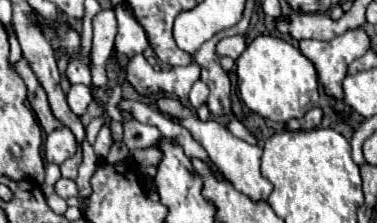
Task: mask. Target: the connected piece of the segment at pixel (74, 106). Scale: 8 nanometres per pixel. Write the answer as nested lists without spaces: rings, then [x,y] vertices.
[[[72,84],[70,86],[70,92],[68,92],[68,106],[70,110],[76,114],[76,116],[82,116],[86,114],[90,102],[92,102],[92,92],[90,88],[82,86],[82,84]]]

